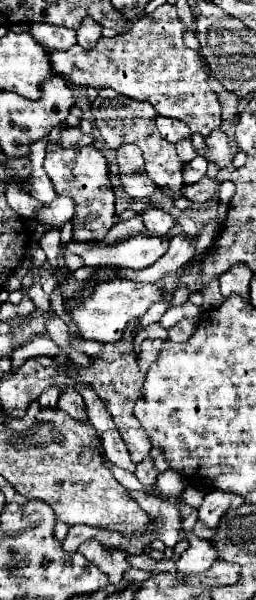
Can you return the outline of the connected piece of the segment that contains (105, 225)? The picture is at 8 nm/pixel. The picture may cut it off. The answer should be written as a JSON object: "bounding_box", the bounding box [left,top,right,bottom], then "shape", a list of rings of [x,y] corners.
{"bounding_box":[45,127,115,241],"shape":[[[57,127],[49,133],[49,145],[45,155],[45,171],[49,179],[53,179],[53,187],[57,195],[67,195],[75,201],[75,217],[73,217],[73,233],[75,239],[91,239],[101,241],[103,233],[107,233],[115,223],[115,195],[109,183],[107,161],[95,147],[71,147],[61,149],[57,145]]]}

